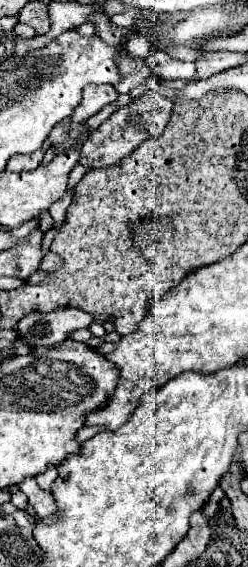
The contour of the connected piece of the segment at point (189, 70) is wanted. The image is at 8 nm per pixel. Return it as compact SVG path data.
M153 48L153 56L149 56L149 60L145 62L151 64L152 70L164 79L189 80L193 79L196 74L194 62L172 59L157 48Z

